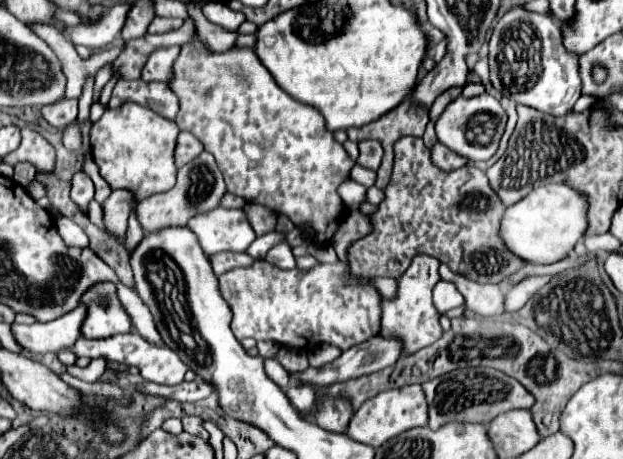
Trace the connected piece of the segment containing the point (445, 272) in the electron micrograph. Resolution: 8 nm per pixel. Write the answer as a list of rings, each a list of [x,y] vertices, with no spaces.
[[[439,265],[439,277],[445,281],[455,283],[455,287],[459,289],[459,293],[465,297],[465,305],[467,309],[479,313],[479,315],[499,315],[503,313],[503,293],[499,289],[499,285],[483,285],[483,283],[475,283],[463,275],[455,275],[451,273],[451,269],[447,265]]]

